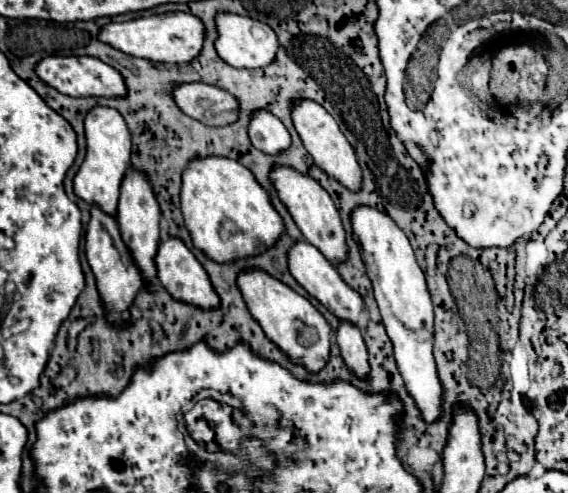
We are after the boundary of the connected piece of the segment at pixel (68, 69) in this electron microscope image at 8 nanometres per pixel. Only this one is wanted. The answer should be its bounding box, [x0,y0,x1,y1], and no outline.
[37,57,127,97]

